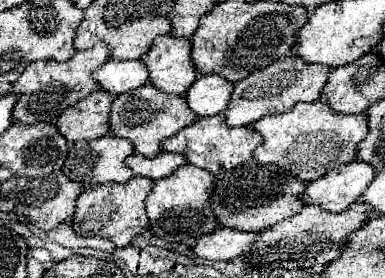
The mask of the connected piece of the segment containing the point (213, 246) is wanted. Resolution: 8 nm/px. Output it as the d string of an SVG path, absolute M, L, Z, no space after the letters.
M218 227L214 233L200 237L194 243L194 253L210 261L232 261L252 249L260 233Z

